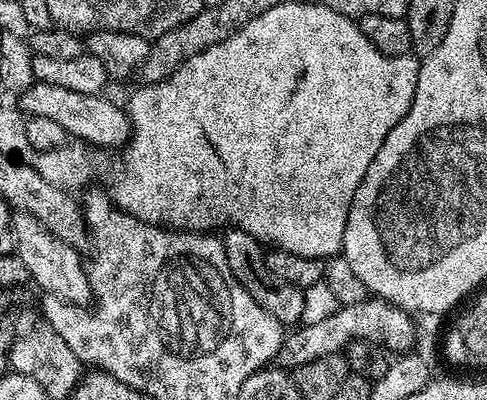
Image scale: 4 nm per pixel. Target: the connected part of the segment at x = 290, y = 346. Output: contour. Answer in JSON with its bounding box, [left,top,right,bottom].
[275,299,417,371]

